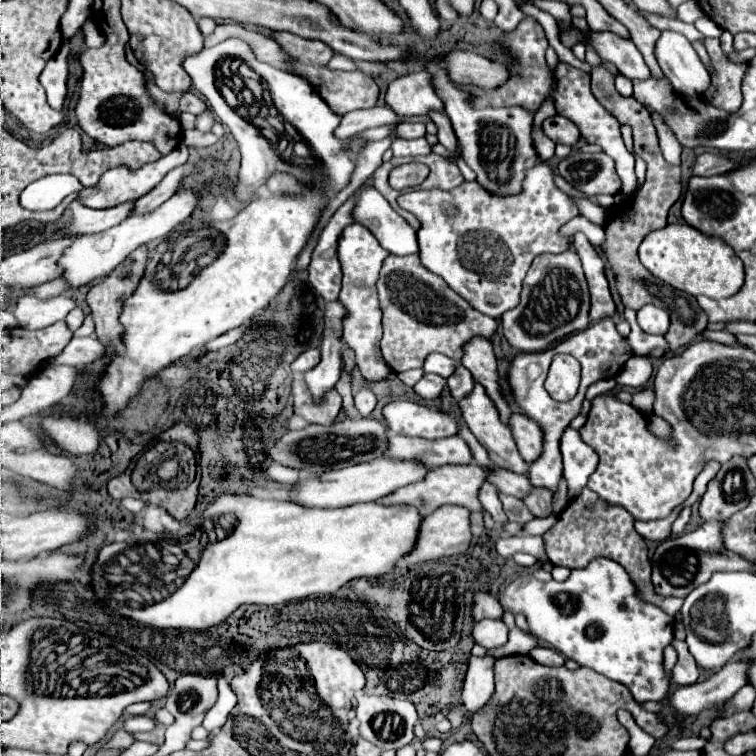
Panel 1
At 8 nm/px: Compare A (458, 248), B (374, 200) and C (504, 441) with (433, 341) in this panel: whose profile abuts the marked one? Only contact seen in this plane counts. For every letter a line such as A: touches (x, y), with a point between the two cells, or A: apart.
A: touches (454, 291)
B: touches (403, 255)
C: apart

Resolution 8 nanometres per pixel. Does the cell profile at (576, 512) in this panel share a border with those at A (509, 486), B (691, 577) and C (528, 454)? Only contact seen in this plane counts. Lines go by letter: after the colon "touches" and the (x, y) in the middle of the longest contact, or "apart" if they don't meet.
A: apart
B: touches (654, 587)
C: apart

